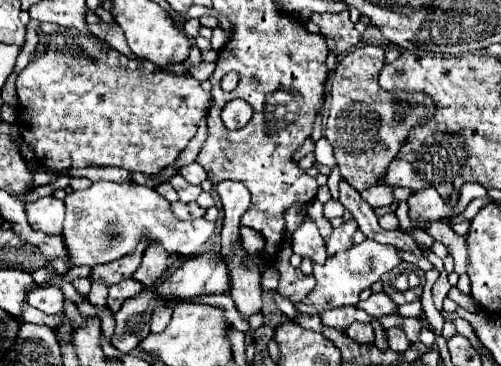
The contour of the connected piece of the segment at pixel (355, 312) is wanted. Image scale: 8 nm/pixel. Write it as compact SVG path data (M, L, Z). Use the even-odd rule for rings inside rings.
M340 307L340 309L332 309L332 311L322 313L320 321L324 327L336 329L336 331L346 331L350 327L350 323L354 323L354 321L372 323L372 317L360 309L354 309L354 307Z

